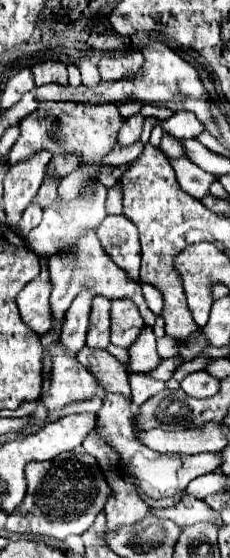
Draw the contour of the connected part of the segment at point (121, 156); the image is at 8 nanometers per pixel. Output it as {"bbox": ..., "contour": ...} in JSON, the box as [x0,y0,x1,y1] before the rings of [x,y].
{"bbox":[103,144,137,166],"contour":[[[115,144],[113,150],[103,158],[103,166],[123,166],[123,164],[129,164],[131,160],[137,158],[137,144],[129,144],[129,146],[123,146],[123,144]]]}

